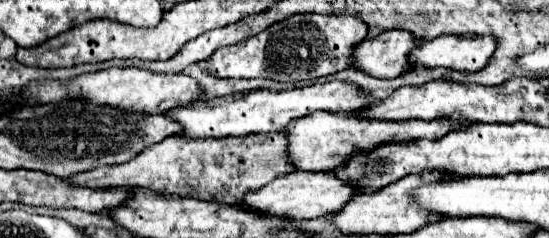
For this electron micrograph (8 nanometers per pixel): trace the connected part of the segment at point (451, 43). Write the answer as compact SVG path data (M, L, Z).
M439 36L431 42L421 42L409 56L411 64L425 68L451 68L459 72L479 72L497 48L495 36Z

